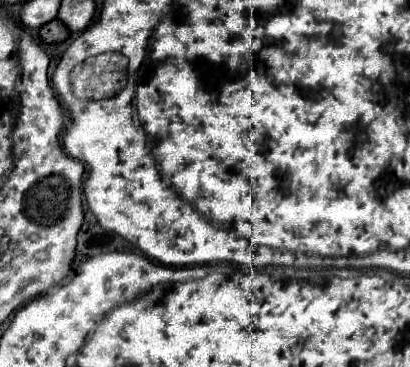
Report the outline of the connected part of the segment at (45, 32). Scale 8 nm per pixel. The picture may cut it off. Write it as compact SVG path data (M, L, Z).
M53 20L39 30L39 36L47 44L57 44L57 42L63 42L69 38L69 30L59 20Z

